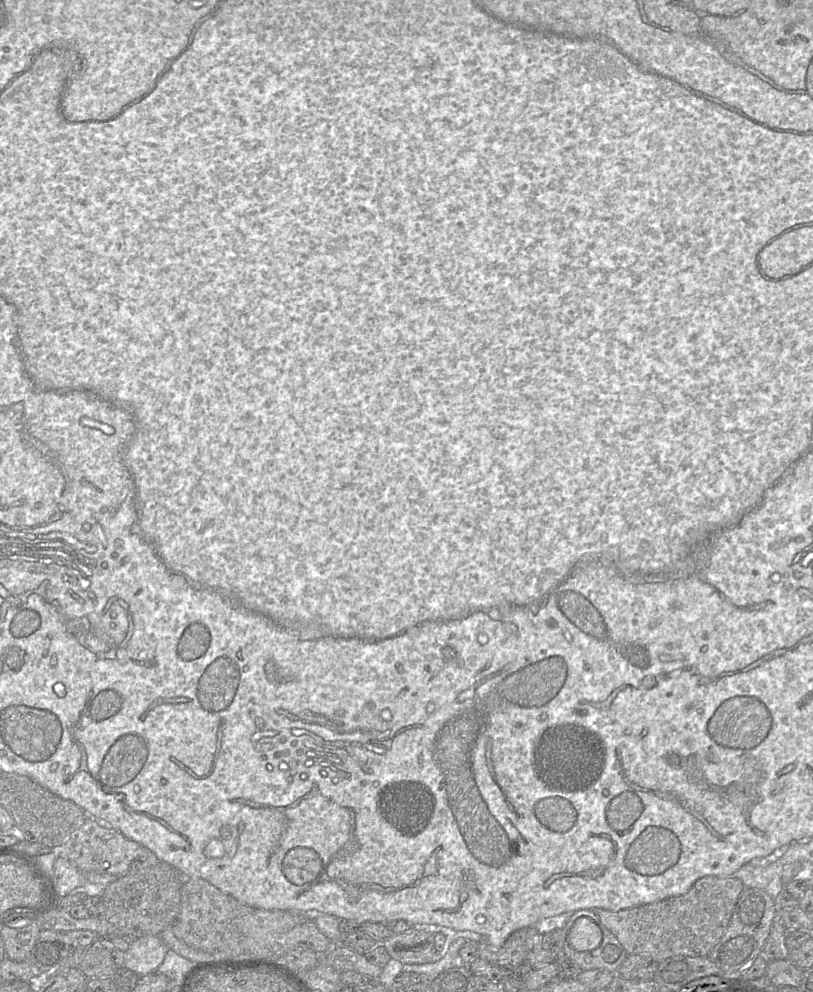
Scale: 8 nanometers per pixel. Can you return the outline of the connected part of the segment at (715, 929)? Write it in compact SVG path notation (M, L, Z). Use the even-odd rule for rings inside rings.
M705 876L705 877L699 878L685 894L682 894L680 896L674 896L674 897L660 900L654 903L644 904L641 906L627 908L627 909L623 909L620 911L610 911L610 910L592 910L592 911L597 911L597 915L601 923L616 936L616 938L622 944L622 946L624 947L628 955L638 954L638 955L643 955L643 956L649 956L653 958L654 960L656 960L657 962L662 962L665 959L675 957L675 956L705 956L705 957L708 957L709 952L712 950L712 948L717 944L717 942L720 940L720 938L725 933L726 928L731 919L733 910L735 908L735 905L743 889L744 889L744 885L742 881L736 877L733 877L733 876L730 876L730 877Z

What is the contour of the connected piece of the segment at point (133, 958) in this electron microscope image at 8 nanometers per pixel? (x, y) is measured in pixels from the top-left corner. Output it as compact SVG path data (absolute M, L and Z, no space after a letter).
M158 935L139 936L129 940L124 967L138 976L157 970L169 950Z

